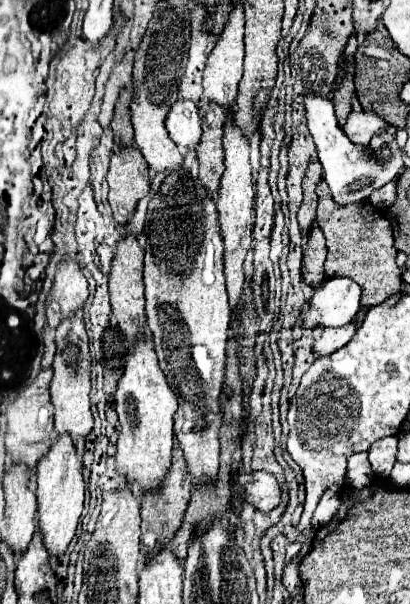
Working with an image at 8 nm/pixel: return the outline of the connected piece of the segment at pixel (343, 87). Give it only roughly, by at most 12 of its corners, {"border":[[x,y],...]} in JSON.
{"border":[[339,78],[333,92],[333,104],[339,126],[345,124],[355,96],[353,82]]}

